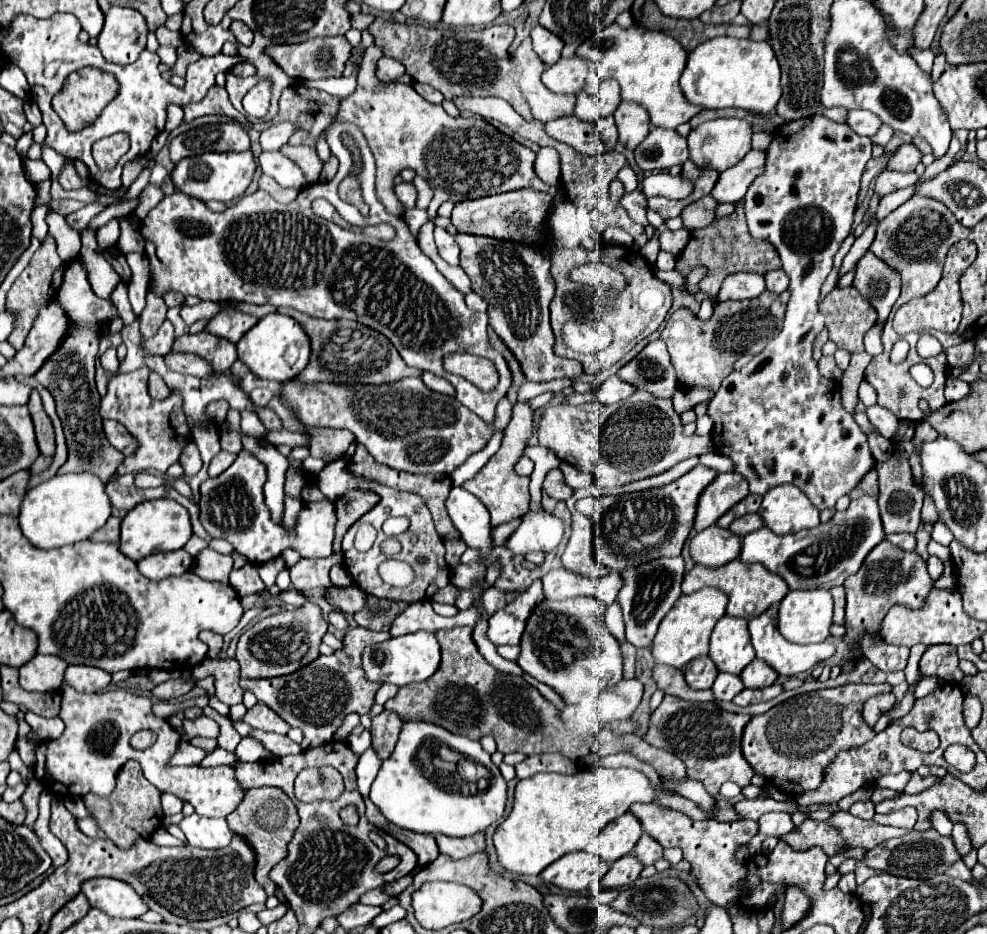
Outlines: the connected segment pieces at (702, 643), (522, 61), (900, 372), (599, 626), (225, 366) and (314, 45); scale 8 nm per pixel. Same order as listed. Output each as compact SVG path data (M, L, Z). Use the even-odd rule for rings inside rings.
M700 589L692 595L682 595L680 601L668 611L664 621L658 627L658 633L652 643L652 657L656 663L664 663L676 669L684 669L684 665L696 657L708 655L708 639L718 623L718 619L726 613L726 603L728 597L726 593L718 589Z
M530 39L520 43L512 61L520 71L520 89L532 109L534 119L546 123L562 115L572 115L576 95L556 95L542 85L540 75L544 71L544 63L534 53Z
M888 317L886 325L884 325L884 333L882 333L884 351L882 351L880 355L872 357L870 365L866 367L864 379L876 389L876 393L878 393L878 403L880 403L882 407L890 409L898 419L924 421L924 413L918 409L918 401L920 401L920 399L926 399L928 405L930 405L930 409L940 409L940 407L946 403L946 399L944 399L944 383L946 383L946 377L948 377L948 361L946 361L946 355L936 355L936 357L930 357L930 359L918 357L918 353L916 353L916 335L906 335L906 339L912 343L912 345L910 345L912 351L910 351L910 355L908 355L908 359L906 359L904 363L894 365L894 363L890 363L888 353L890 353L892 343L896 343L898 339L900 339L900 335L892 329L892 317ZM916 363L926 363L926 365L930 365L932 371L934 371L934 383L932 383L928 389L920 387L914 379L910 379L908 369L910 369L912 365L916 365Z
M568 597L568 599L542 599L532 617L528 617L524 627L524 637L520 641L520 657L518 665L524 673L532 675L540 683L552 687L566 705L586 705L598 699L600 693L612 689L622 679L622 657L620 657L620 643L608 633L604 625L606 603L598 601L596 597Z
M204 331L198 335L178 337L174 341L174 351L194 353L194 355L206 359L216 375L226 373L232 367L232 363L238 359L236 347L230 341L210 335L210 333L204 333Z
M316 37L306 43L298 45L272 45L266 49L266 53L294 79L324 79L324 77L340 77L344 71L344 65L350 55L350 43L346 37Z

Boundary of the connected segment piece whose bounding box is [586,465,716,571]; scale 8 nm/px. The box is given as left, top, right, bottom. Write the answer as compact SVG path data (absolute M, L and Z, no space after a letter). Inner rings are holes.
M696 465L684 477L660 489L626 493L618 497L588 499L586 515L594 523L594 557L600 565L612 571L622 571L630 565L640 565L658 557L676 557L692 529L696 501L702 489L716 477L716 471ZM604 519L604 521L600 521Z

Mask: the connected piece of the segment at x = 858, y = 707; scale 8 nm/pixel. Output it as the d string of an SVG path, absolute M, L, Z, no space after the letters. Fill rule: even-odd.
M880 683L880 685L842 685L836 689L820 689L812 693L802 693L796 697L790 697L784 703L778 703L764 715L754 715L742 733L742 753L744 759L752 765L752 769L758 775L764 775L770 785L780 789L786 795L800 795L806 791L814 791L820 787L824 779L824 769L836 759L836 753L854 749L860 745L866 745L876 733L872 727L868 727L862 719L862 705L866 699L874 697L876 693L892 691L892 685Z

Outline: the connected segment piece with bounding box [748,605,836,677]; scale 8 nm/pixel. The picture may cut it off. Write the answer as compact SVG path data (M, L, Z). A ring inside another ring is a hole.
M772 605L768 611L764 611L760 617L752 619L748 623L750 629L750 637L752 637L752 647L756 651L756 657L764 663L768 663L780 677L794 677L798 673L808 671L810 667L814 667L816 663L828 659L834 653L834 643L824 641L824 643L816 643L816 645L794 645L790 641L786 641L780 631L778 631L778 605Z

